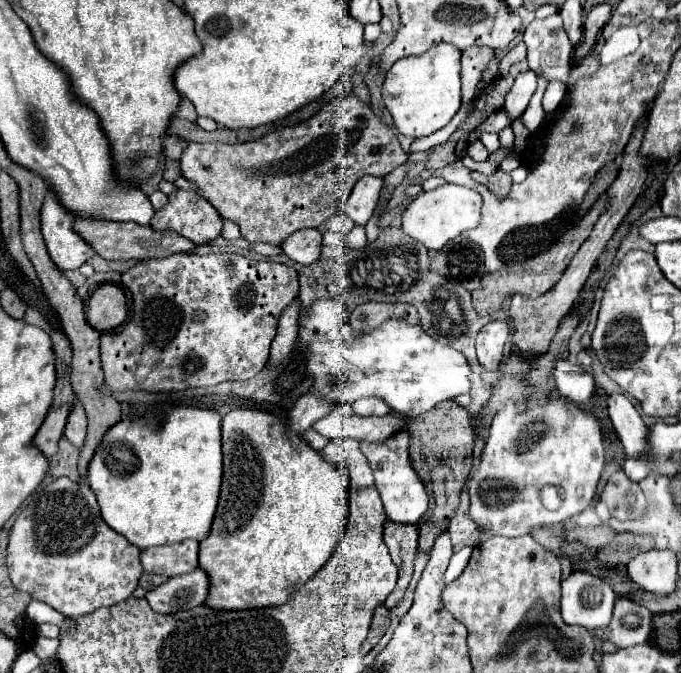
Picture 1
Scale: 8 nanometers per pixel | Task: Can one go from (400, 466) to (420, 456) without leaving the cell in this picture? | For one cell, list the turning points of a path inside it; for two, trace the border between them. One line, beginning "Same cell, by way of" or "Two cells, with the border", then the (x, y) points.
Two cells, with the border (408, 428), (410, 433), (410, 461), (413, 470), (419, 475), (426, 492), (430, 496), (430, 507), (428, 507), (427, 513), (421, 518), (418, 525)

